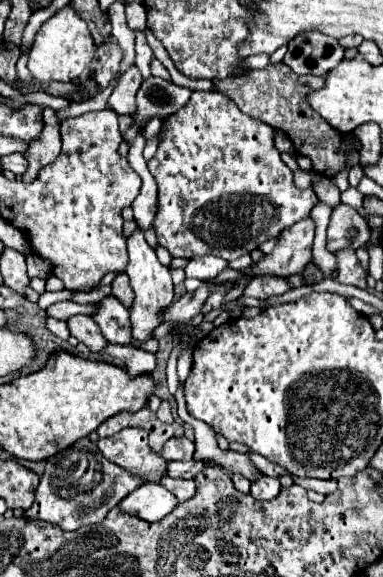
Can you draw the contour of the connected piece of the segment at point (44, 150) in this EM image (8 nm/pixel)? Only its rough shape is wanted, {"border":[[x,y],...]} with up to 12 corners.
{"border":[[43,110],[43,130],[29,144],[29,168],[21,176],[33,182],[61,150],[55,110]]}

